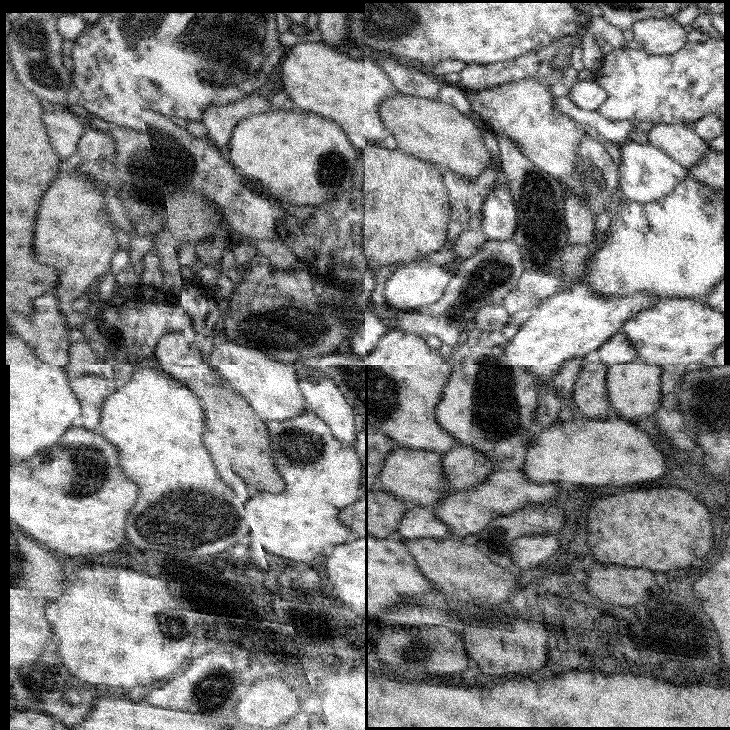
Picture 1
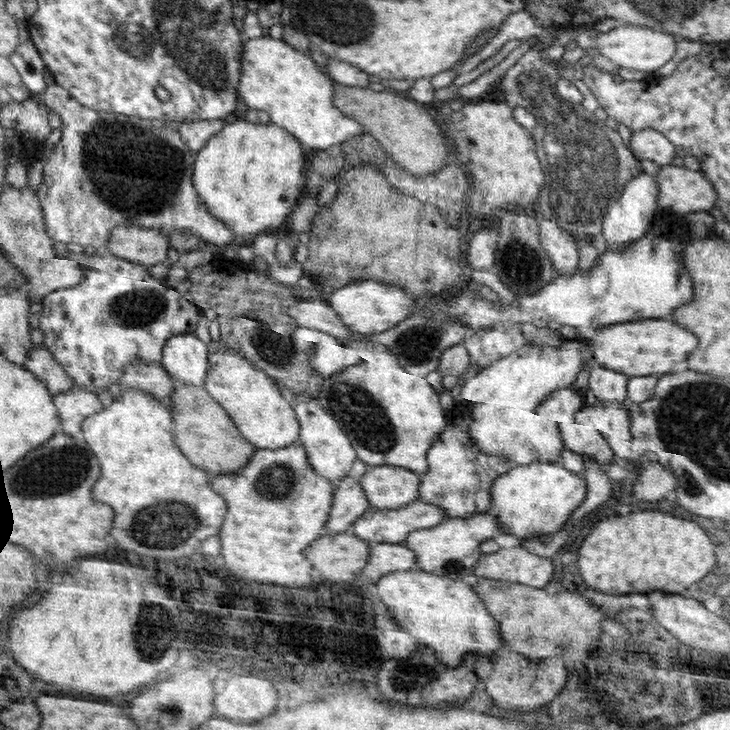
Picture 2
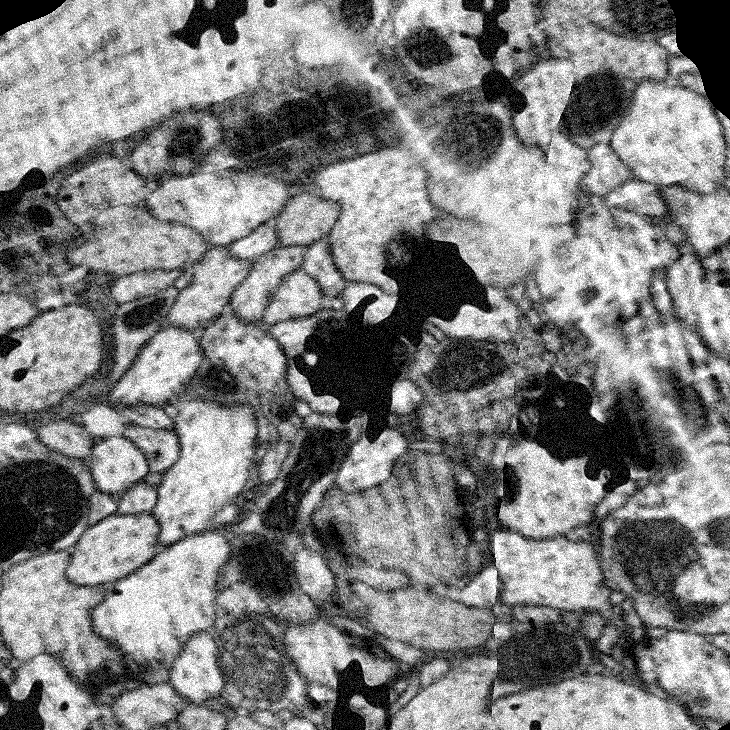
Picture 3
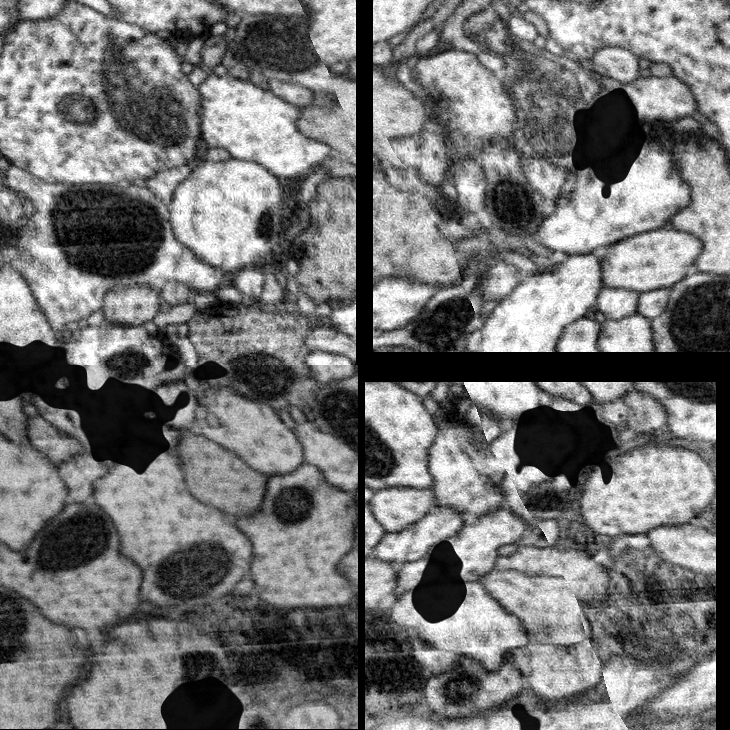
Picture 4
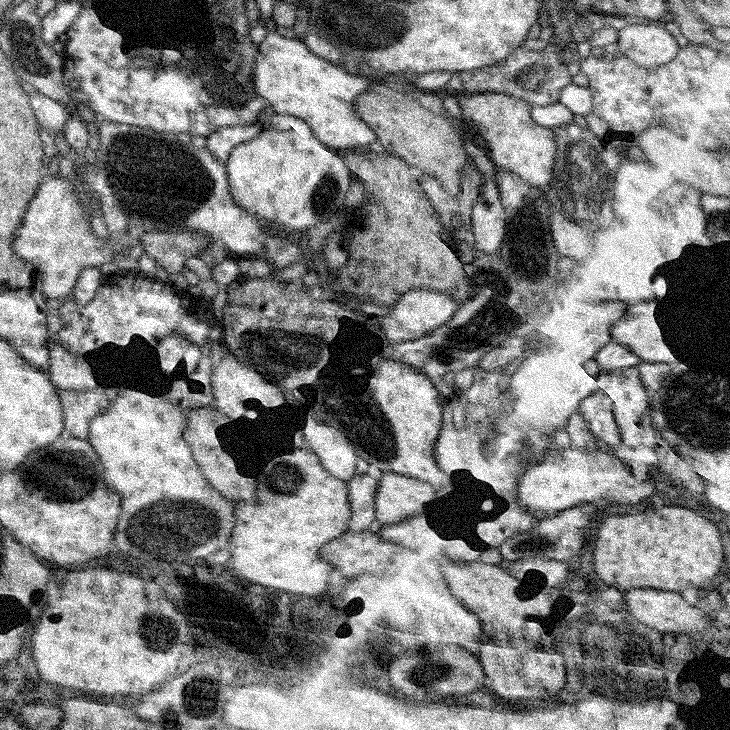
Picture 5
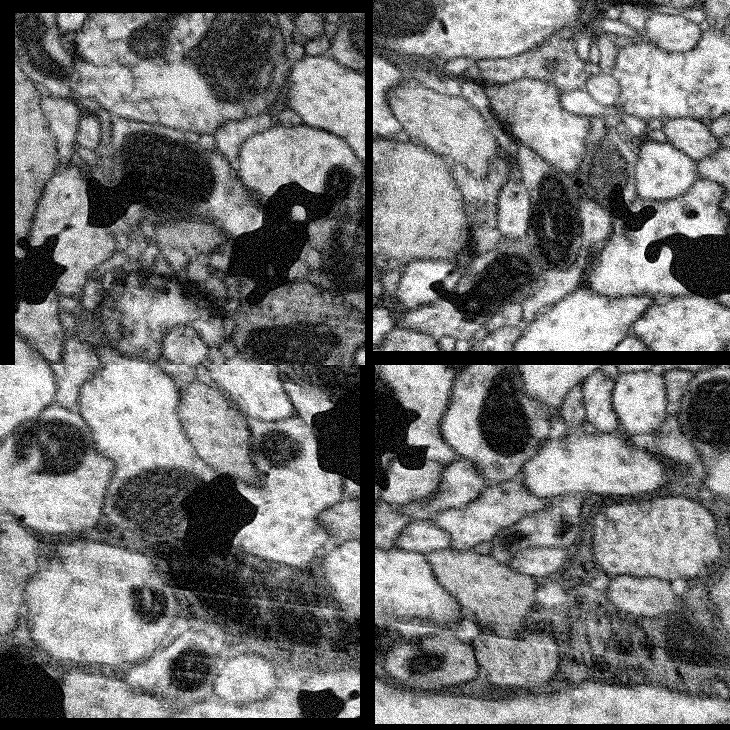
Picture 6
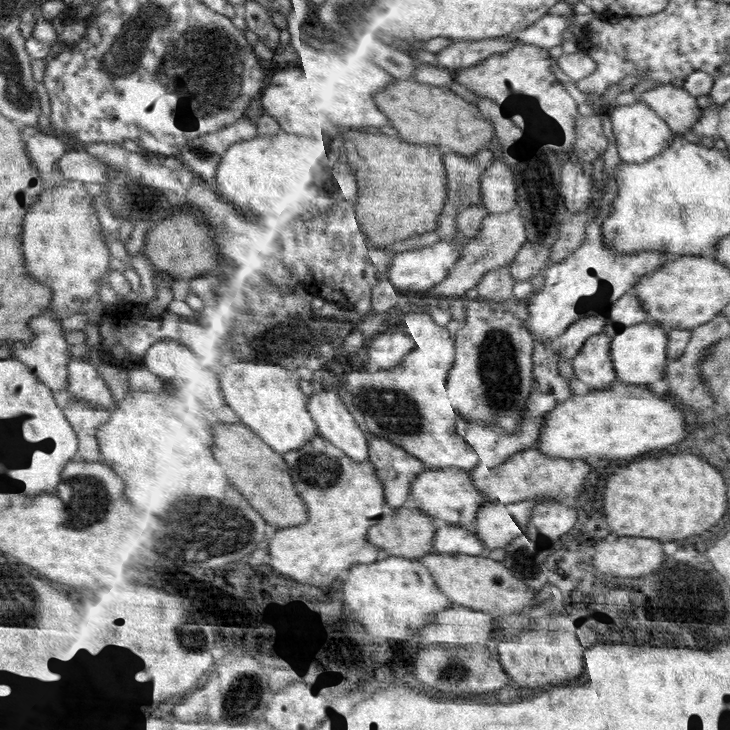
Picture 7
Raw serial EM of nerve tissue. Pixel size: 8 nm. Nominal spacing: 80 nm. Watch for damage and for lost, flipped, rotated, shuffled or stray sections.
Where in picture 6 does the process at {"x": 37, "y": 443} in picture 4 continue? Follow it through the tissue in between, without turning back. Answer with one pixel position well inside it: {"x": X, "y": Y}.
{"x": 80, "y": 364}

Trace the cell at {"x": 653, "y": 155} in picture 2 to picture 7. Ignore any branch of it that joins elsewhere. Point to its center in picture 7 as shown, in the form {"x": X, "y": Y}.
{"x": 680, "y": 111}

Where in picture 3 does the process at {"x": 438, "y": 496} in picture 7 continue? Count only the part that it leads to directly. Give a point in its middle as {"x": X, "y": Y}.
{"x": 297, "y": 296}

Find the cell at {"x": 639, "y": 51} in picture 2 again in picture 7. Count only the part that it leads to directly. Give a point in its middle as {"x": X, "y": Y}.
{"x": 639, "y": 0}

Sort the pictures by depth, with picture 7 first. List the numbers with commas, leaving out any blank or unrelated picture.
7, 1, 6, 5, 3, 4, 2

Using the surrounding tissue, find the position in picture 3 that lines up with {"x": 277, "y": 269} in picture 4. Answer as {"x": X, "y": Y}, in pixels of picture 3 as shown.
{"x": 482, "y": 470}

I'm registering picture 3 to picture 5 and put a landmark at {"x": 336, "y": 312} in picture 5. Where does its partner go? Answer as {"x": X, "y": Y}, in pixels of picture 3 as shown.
{"x": 434, "y": 432}

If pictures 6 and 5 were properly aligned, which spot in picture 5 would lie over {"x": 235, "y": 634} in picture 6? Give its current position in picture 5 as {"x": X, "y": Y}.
{"x": 249, "y": 662}

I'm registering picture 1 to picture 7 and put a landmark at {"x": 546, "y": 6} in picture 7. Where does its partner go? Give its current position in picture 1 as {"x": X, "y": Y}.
{"x": 567, "y": 34}

